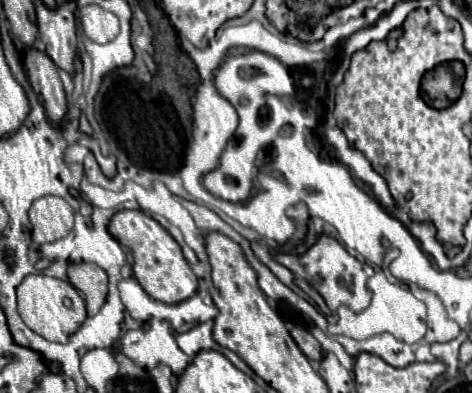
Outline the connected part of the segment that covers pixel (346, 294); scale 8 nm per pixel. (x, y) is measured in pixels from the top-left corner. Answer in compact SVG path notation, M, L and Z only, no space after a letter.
M322 235L318 239L318 243L314 247L310 247L306 251L306 255L302 255L302 257L296 257L296 255L278 255L278 261L282 265L286 265L294 275L312 281L314 287L326 299L326 305L332 311L338 309L340 305L348 305L352 311L360 313L372 301L372 293L366 289L366 281L368 281L368 277L372 277L374 269L368 263L360 263L358 259L354 259L352 255L348 255L348 251L336 239L332 239L332 237Z

